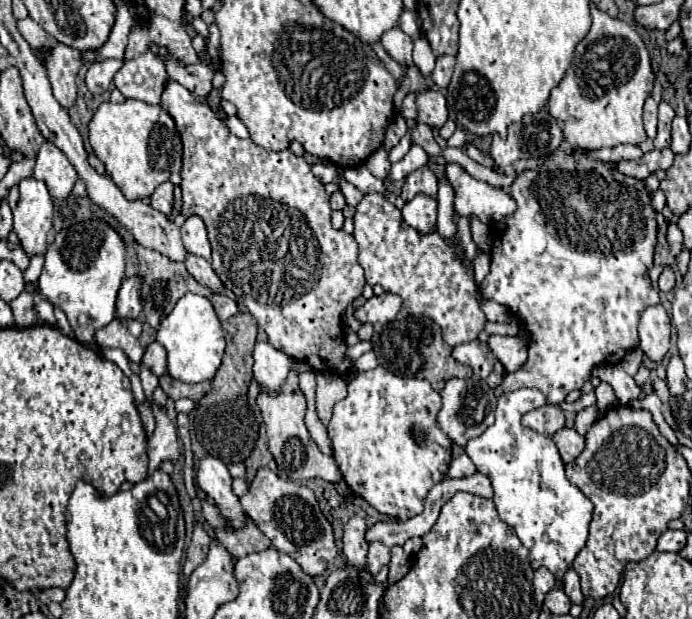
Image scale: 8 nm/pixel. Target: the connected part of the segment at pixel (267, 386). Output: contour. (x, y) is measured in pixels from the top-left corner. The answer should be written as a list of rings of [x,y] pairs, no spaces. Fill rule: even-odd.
[[[259,341],[255,345],[253,359],[255,359],[253,375],[261,383],[261,389],[267,391],[269,395],[277,393],[279,385],[289,375],[293,361],[285,353],[277,351],[269,341]]]

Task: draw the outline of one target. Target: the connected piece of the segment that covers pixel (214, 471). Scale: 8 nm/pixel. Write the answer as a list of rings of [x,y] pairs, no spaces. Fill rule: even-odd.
[[[209,455],[199,459],[195,481],[209,497],[217,501],[217,505],[221,507],[221,513],[229,519],[231,527],[243,525],[245,513],[239,499],[231,491],[231,475],[223,461]]]

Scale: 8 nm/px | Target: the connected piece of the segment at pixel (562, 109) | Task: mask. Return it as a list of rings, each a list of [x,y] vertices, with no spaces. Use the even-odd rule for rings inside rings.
[[[591,7],[593,25],[577,45],[571,69],[551,91],[549,113],[563,127],[565,141],[571,147],[601,149],[619,143],[639,145],[647,139],[643,129],[643,103],[653,91],[655,75],[649,51],[639,33],[625,21]]]

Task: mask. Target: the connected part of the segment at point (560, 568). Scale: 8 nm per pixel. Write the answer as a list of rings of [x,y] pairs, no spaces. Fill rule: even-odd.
[[[535,387],[503,393],[497,399],[495,423],[483,435],[471,439],[465,451],[477,471],[491,479],[499,517],[515,529],[515,535],[529,549],[533,569],[545,567],[557,581],[563,581],[565,571],[587,543],[593,503],[565,477],[565,465],[553,439],[521,425],[525,413],[545,403],[545,395]]]

